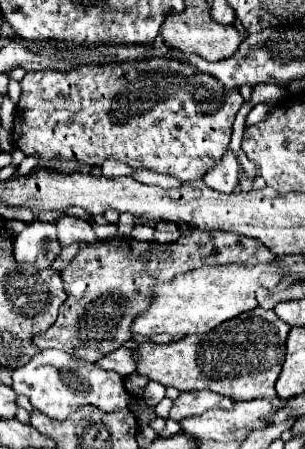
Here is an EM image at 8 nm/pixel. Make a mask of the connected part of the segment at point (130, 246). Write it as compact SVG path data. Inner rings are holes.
M197 227L189 229L183 237L179 237L175 243L143 243L131 237L113 237L103 239L95 243L81 243L77 257L67 265L67 269L61 273L63 287L67 293L67 301L63 303L57 321L47 329L47 333L41 333L33 339L33 345L39 349L61 349L69 355L75 355L83 361L95 363L95 359L111 353L115 347L121 347L123 341L131 339L131 321L135 315L139 315L143 309L147 309L147 303L151 301L151 287L155 283L163 283L167 279L173 279L175 275L183 271L191 271L201 265L227 265L227 263L241 263L241 265L257 265L257 263L269 263L275 259L275 253L269 251L263 243L257 239L251 239L241 233L233 231L201 231Z

